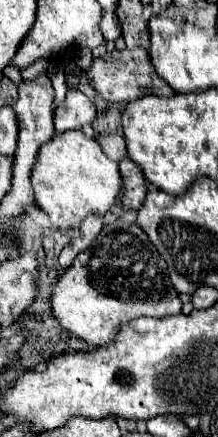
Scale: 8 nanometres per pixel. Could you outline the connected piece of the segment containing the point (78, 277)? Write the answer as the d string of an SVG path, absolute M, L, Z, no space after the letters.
M121 218L107 224L93 244L65 270L53 288L51 306L59 324L91 348L111 344L119 328L135 318L165 318L181 312L181 300L169 280L167 262L139 224L129 224Z

